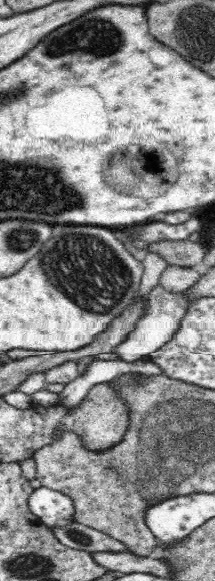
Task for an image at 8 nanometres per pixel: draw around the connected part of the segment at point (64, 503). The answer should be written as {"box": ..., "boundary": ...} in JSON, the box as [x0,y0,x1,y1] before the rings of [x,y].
{"box":[28,488,74,527],"boundary":[[[37,488],[28,497],[33,515],[49,526],[63,527],[74,521],[74,505],[68,495],[47,488]]]}

